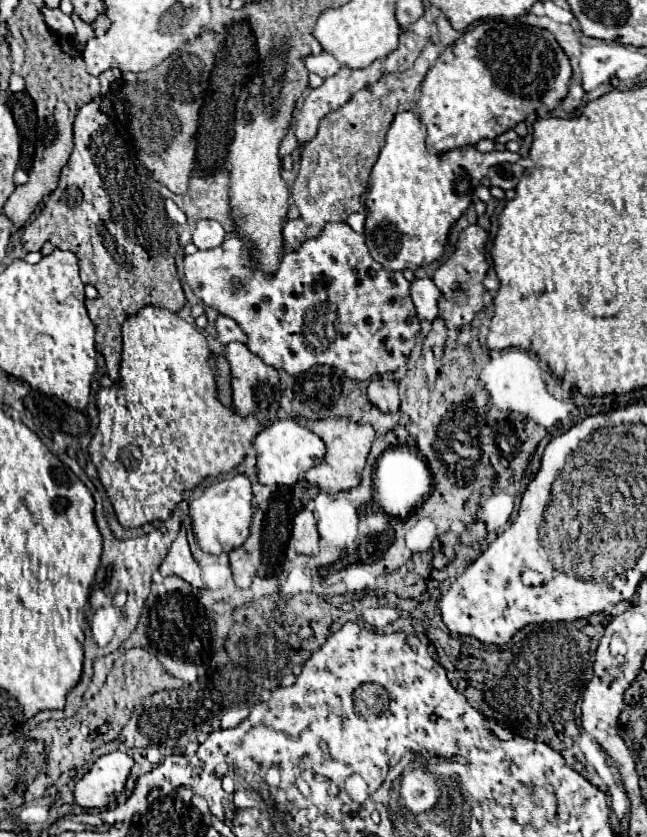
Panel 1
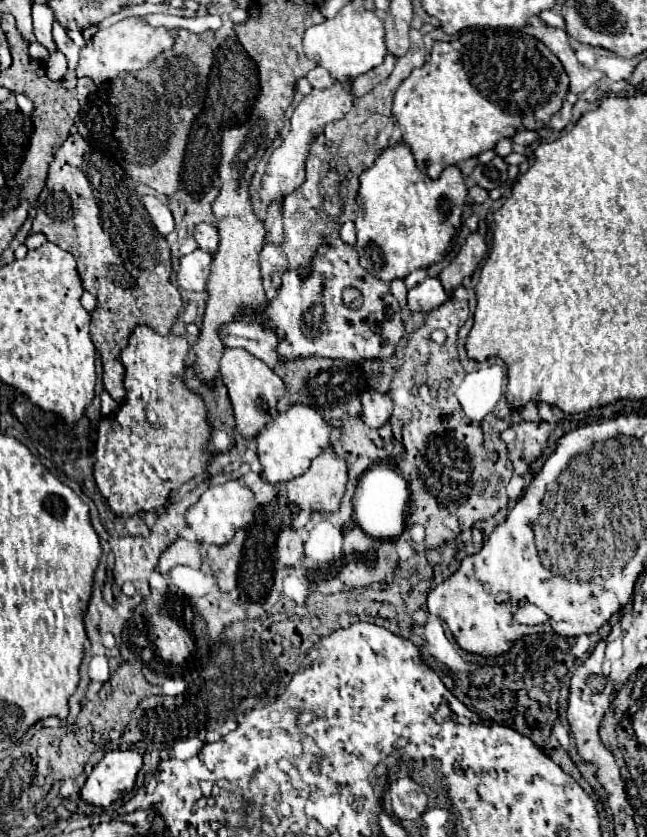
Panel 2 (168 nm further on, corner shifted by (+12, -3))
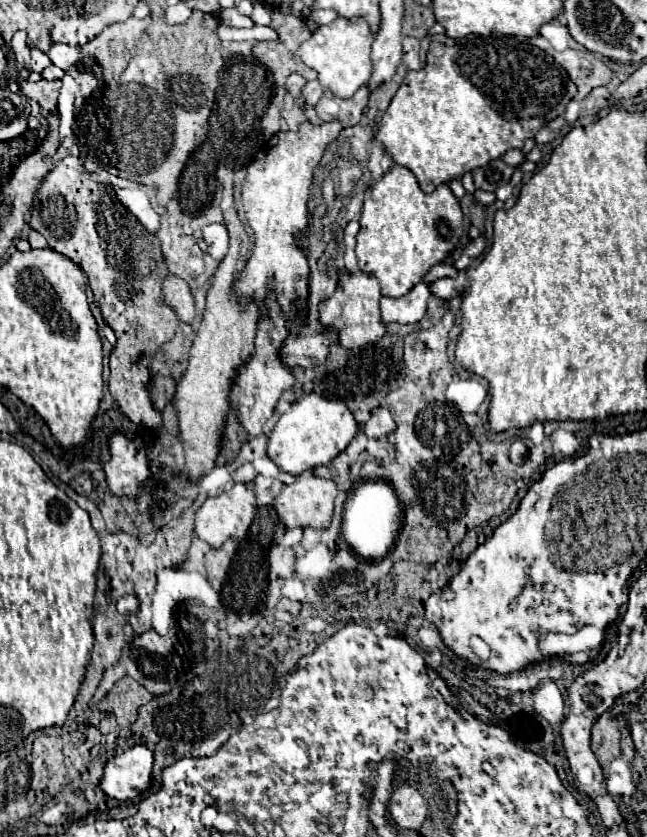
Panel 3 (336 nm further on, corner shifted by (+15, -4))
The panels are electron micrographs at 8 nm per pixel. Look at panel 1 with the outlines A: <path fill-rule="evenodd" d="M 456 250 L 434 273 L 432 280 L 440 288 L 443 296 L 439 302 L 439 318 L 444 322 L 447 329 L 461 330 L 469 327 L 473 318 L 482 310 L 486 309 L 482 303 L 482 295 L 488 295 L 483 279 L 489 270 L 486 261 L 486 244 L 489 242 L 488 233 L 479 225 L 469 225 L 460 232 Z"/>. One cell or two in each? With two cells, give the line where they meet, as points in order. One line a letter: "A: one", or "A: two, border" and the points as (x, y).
A: one

